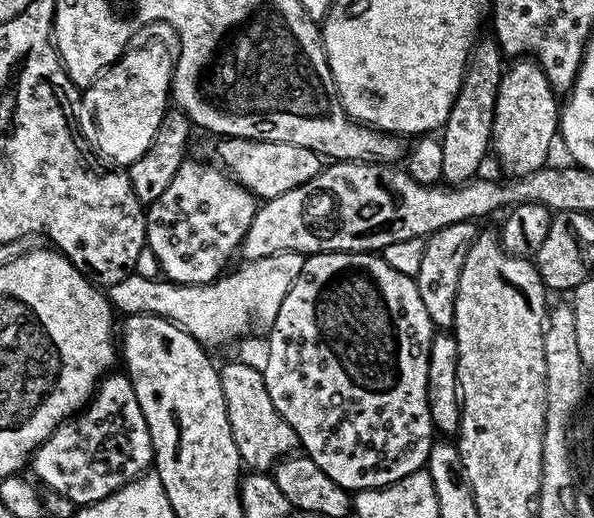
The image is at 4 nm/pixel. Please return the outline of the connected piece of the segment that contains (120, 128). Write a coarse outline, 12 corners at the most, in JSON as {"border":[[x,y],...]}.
{"border":[[126,50],[84,92],[99,150],[122,166],[170,102],[173,53]]}

